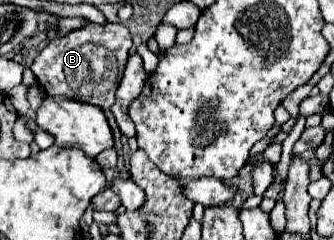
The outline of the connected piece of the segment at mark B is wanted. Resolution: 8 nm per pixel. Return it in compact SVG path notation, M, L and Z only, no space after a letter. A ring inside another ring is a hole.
M50 16L46 22L46 48L36 56L32 62L32 72L38 78L40 86L46 90L48 96L66 96L78 102L88 102L100 106L102 110L114 104L114 92L120 84L128 50L132 46L132 38L126 26L106 22L94 24L86 20L86 24L78 30L70 30L68 34L58 32L58 16Z

